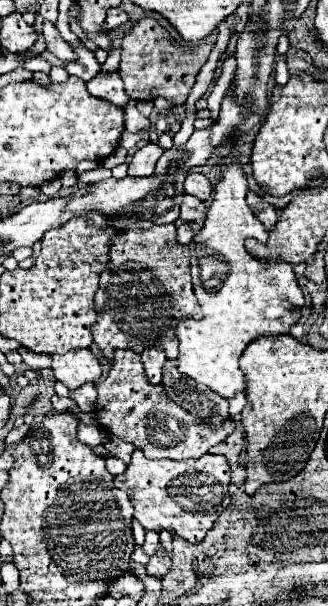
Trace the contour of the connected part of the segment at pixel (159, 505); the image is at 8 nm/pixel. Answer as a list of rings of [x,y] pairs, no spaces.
[[[135,449],[131,455],[131,463],[127,465],[125,473],[115,477],[115,487],[123,489],[133,507],[135,507],[135,519],[143,525],[145,531],[173,531],[181,535],[183,539],[197,543],[205,537],[205,533],[211,529],[213,521],[217,519],[217,513],[185,513],[181,505],[177,505],[177,499],[181,499],[181,477],[183,473],[209,473],[209,469],[217,469],[217,473],[231,473],[229,463],[223,455],[211,455],[205,453],[199,459],[189,461],[169,461],[169,459],[147,459],[141,449]]]

